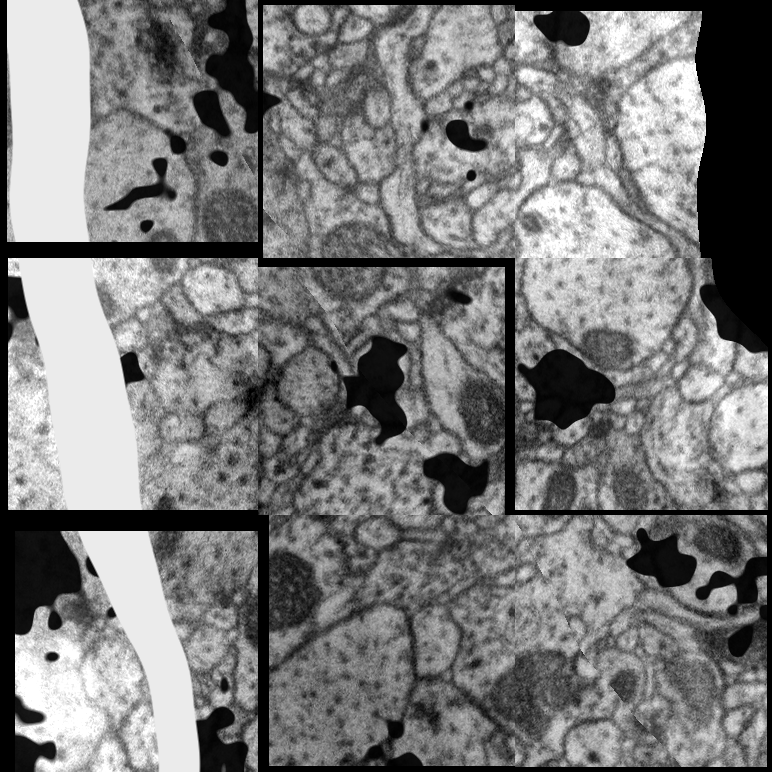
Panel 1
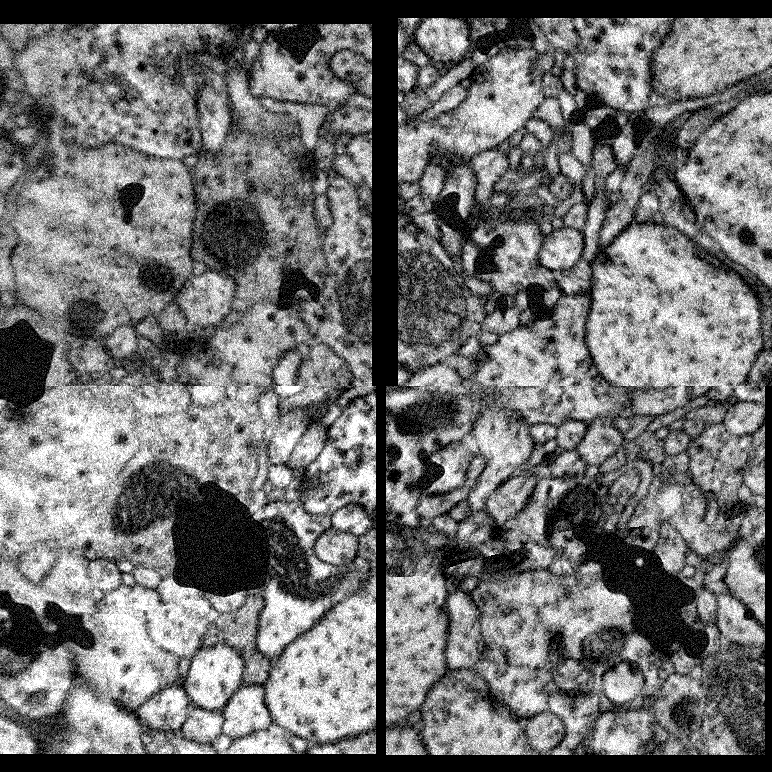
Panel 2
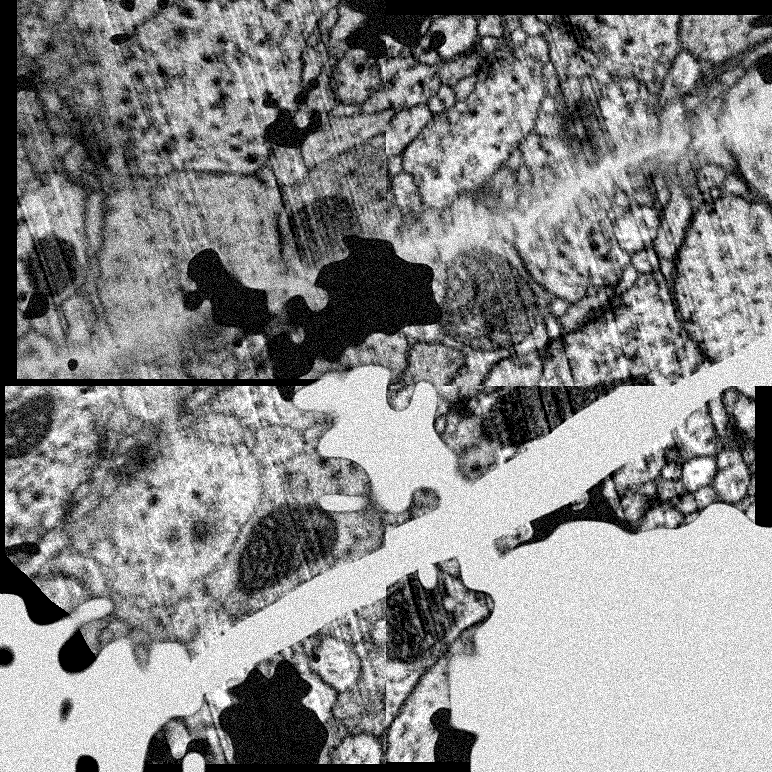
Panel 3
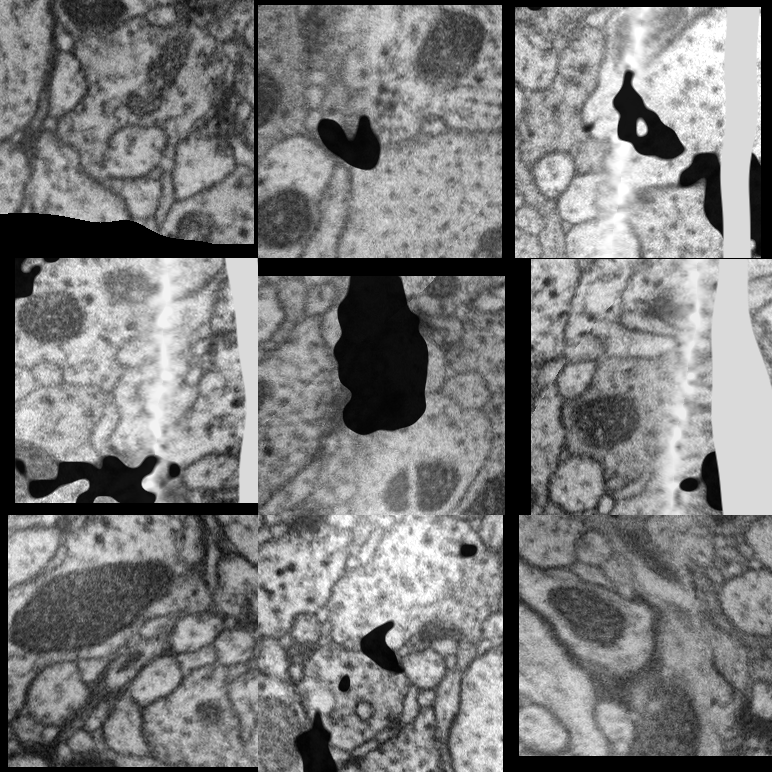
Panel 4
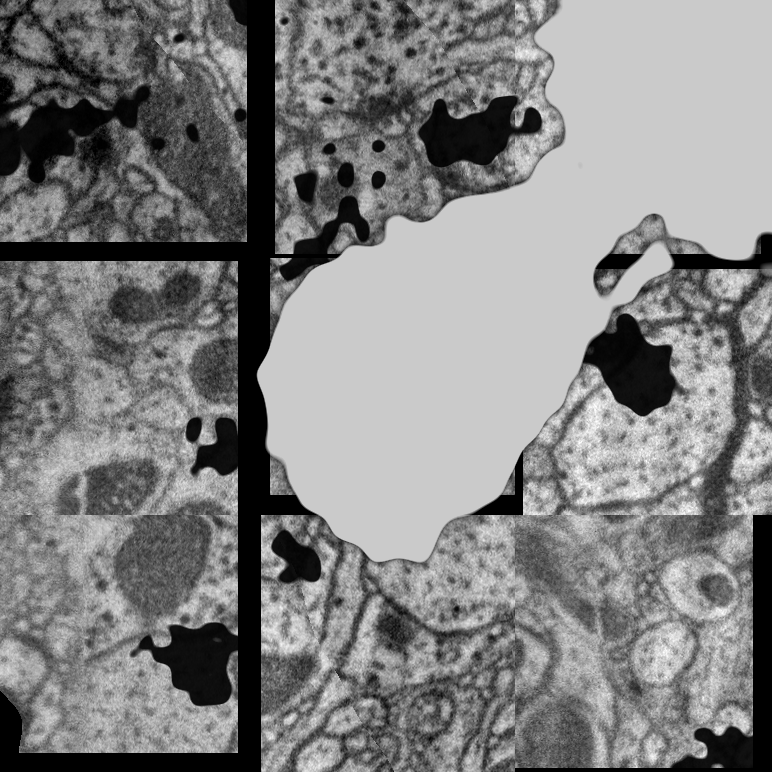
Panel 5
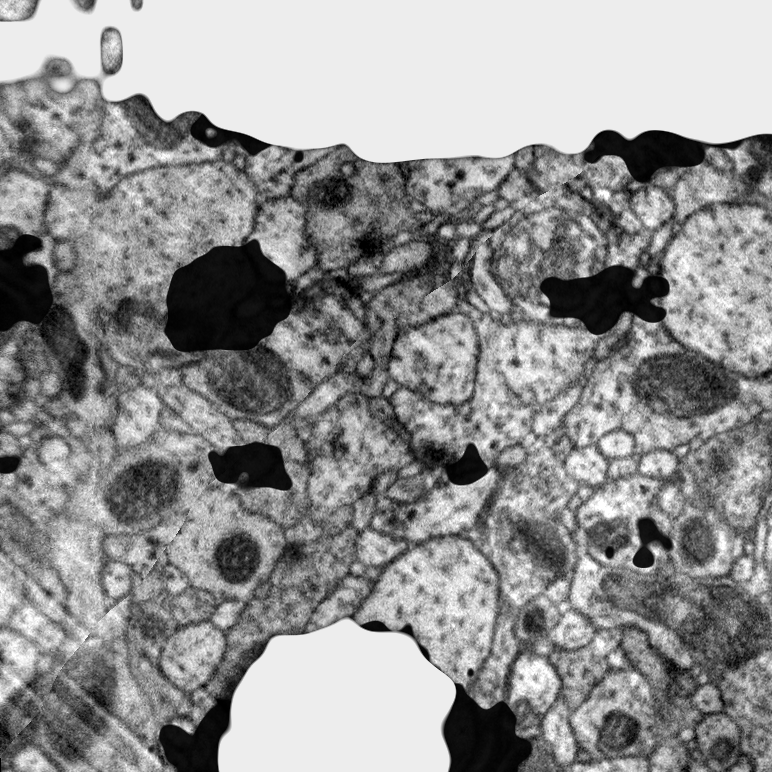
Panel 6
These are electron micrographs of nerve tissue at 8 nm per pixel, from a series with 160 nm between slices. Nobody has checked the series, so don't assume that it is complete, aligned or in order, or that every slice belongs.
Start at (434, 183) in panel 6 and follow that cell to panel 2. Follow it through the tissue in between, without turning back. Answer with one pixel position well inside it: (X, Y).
(504, 93)

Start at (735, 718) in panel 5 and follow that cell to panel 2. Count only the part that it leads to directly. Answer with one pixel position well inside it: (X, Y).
(218, 673)

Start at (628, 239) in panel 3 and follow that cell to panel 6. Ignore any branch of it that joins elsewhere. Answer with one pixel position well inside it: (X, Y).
(651, 204)

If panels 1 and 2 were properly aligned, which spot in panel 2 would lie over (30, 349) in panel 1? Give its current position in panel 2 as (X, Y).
(83, 347)

